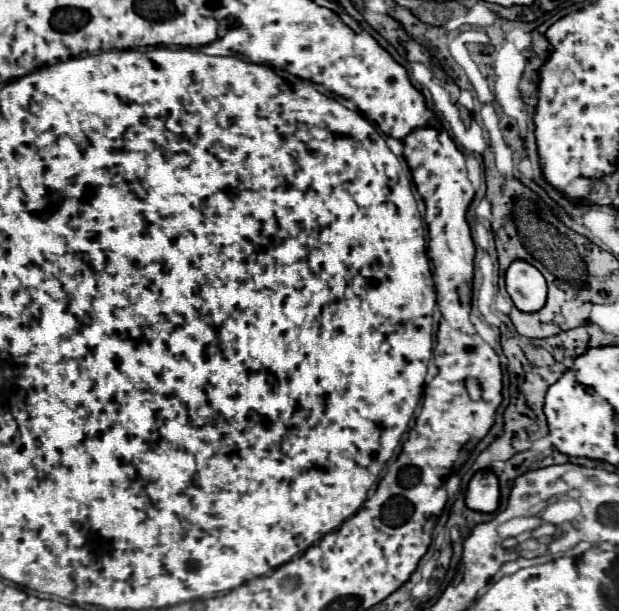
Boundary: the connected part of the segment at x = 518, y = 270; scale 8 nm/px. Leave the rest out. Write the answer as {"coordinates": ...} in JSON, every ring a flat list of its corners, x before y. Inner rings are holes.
{"coordinates":[[514,261,508,267,506,291,520,311,534,313,546,305,546,279,526,261]]}

